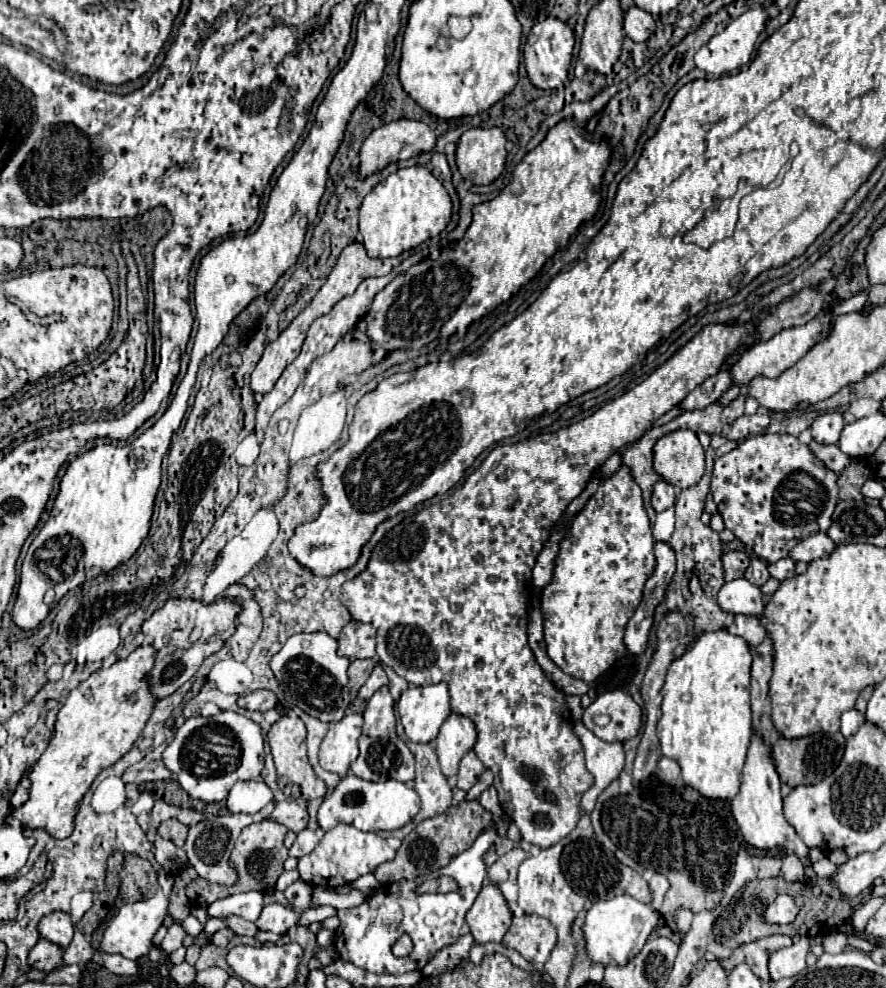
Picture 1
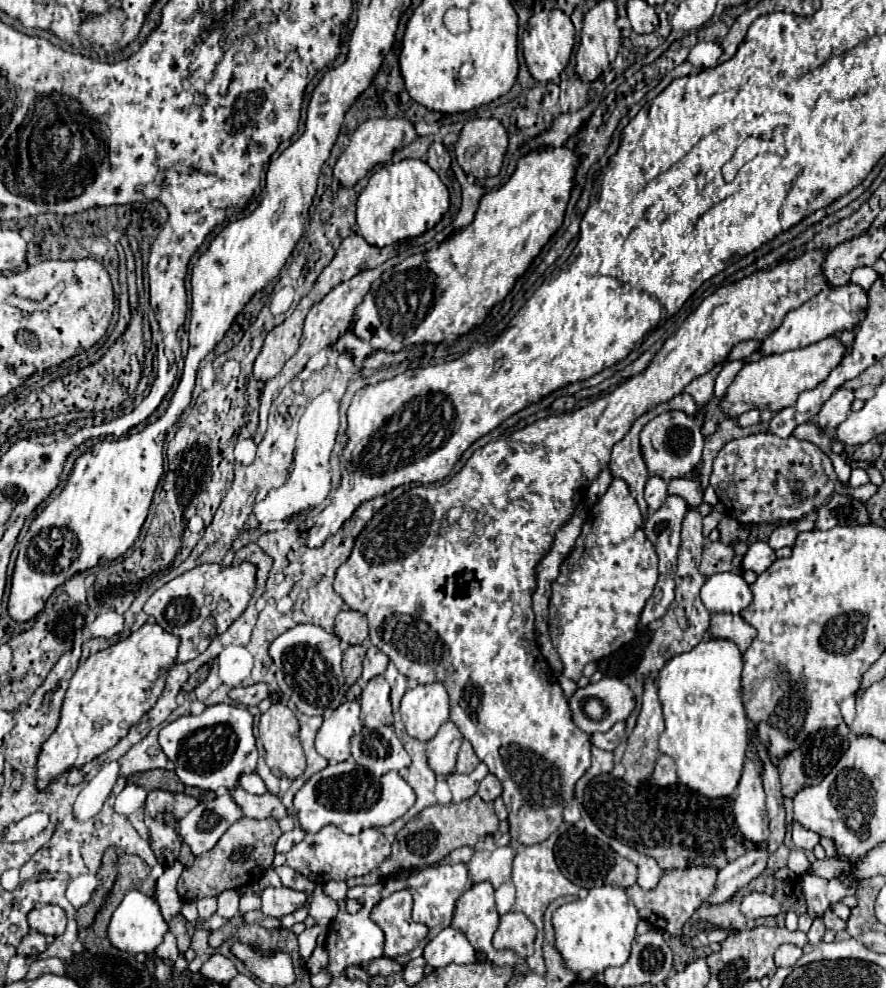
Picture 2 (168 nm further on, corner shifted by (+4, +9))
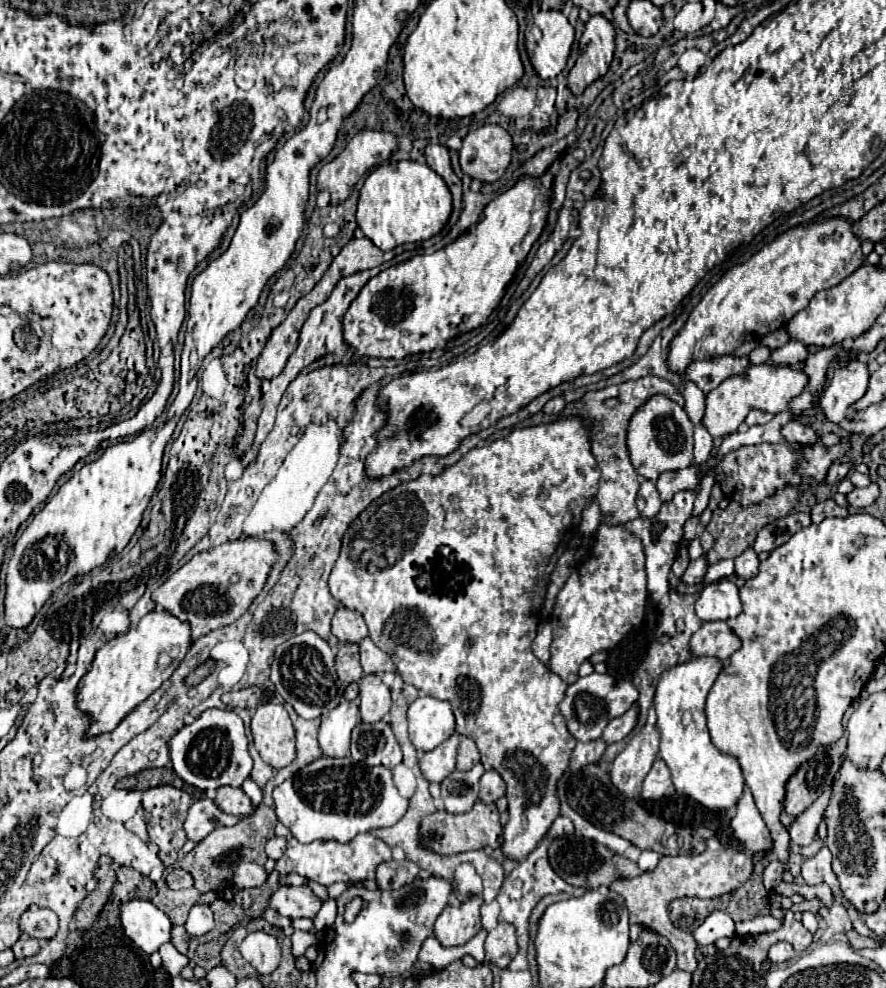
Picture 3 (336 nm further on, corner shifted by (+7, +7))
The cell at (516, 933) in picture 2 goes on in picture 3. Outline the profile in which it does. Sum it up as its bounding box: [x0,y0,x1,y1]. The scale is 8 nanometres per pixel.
[484,923,518,969]

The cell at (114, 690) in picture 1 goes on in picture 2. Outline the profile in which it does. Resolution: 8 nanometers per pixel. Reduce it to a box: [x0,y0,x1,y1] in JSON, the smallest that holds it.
[37,623,179,791]

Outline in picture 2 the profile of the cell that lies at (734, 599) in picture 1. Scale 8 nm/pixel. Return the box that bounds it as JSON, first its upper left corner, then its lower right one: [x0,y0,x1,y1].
[701,573,753,613]

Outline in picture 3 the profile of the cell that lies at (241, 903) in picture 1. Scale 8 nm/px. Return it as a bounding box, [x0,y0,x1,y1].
[184,905,214,937]

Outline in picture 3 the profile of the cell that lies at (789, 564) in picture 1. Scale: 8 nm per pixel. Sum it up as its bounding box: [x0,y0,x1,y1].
[734,549,758,579]

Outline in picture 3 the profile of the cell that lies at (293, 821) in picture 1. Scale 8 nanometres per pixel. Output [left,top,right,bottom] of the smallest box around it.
[214,787,254,815]

